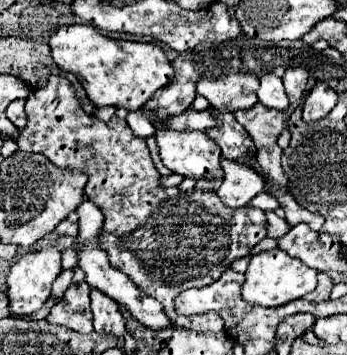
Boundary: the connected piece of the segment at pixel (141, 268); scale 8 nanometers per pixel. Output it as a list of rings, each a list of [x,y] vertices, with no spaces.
[[[49,76],[45,88],[31,92],[25,102],[25,112],[27,126],[17,138],[19,150],[39,152],[59,168],[79,170],[89,176],[87,198],[95,202],[105,216],[101,246],[107,250],[109,262],[125,272],[143,294],[159,300],[165,314],[173,320],[175,326],[191,328],[197,332],[221,332],[223,322],[221,318],[217,318],[217,314],[177,316],[173,300],[179,292],[187,288],[201,288],[213,284],[231,266],[233,260],[251,254],[255,244],[267,236],[267,218],[263,210],[251,204],[243,208],[229,208],[217,198],[215,190],[179,192],[177,188],[157,186],[157,168],[151,162],[145,140],[133,136],[127,122],[117,116],[113,116],[111,122],[101,122],[93,114],[87,114],[79,104],[73,84],[65,76]]]

